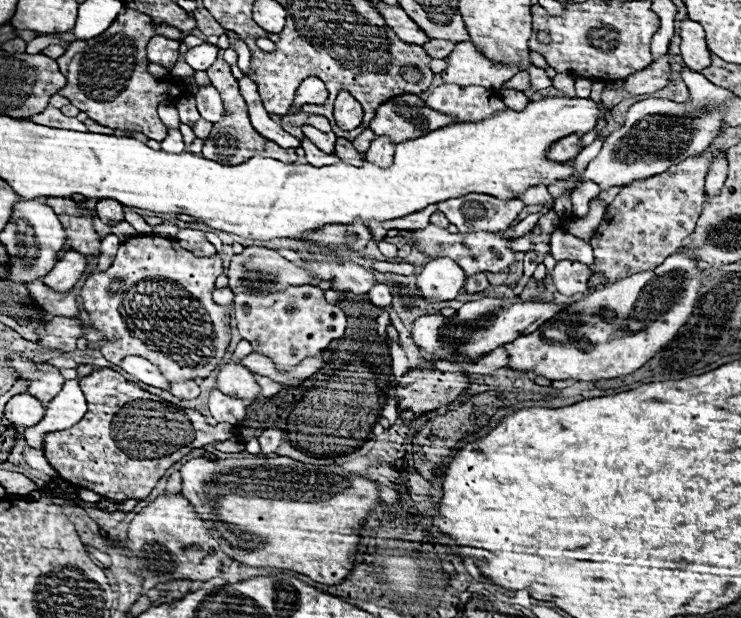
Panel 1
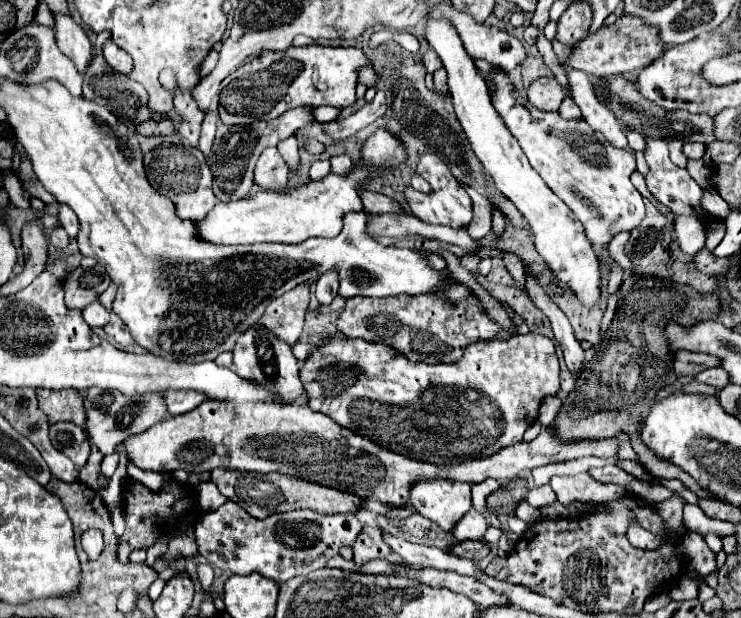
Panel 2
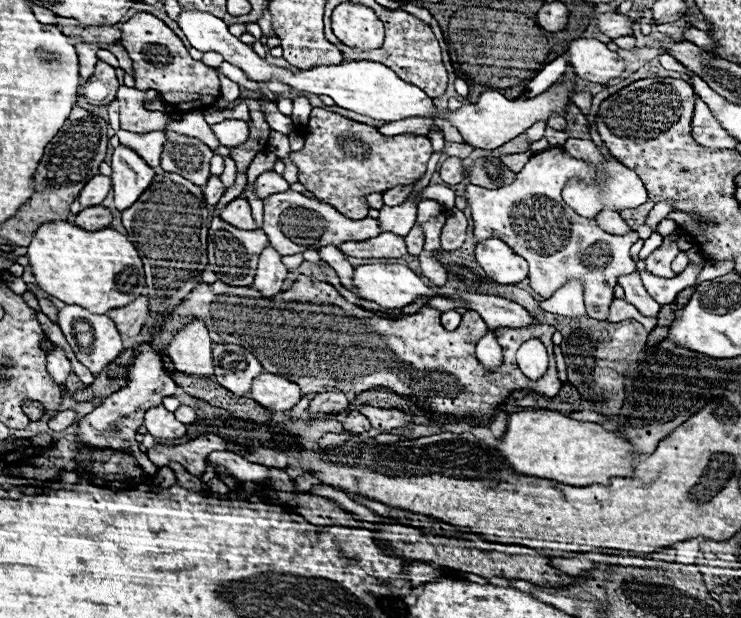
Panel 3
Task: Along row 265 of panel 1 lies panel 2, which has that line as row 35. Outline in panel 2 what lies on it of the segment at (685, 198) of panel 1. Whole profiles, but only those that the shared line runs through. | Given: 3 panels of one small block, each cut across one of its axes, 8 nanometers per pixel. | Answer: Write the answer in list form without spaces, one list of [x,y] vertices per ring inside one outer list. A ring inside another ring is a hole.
[[[622,14],[616,18],[614,24],[602,26],[596,34],[582,40],[572,50],[568,64],[576,70],[590,74],[590,76],[608,78],[608,76],[618,76],[624,72],[634,72],[638,68],[652,64],[660,56],[662,50],[664,50],[664,42],[660,40],[660,30],[656,26],[646,24],[640,16]]]

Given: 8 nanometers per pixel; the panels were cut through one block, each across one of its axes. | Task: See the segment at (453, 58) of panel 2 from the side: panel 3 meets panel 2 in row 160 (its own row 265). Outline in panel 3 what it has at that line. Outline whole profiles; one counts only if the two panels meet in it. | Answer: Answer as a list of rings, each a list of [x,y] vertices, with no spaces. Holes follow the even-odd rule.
[[[498,238],[482,240],[476,246],[476,262],[500,284],[518,284],[528,278],[528,262]]]

